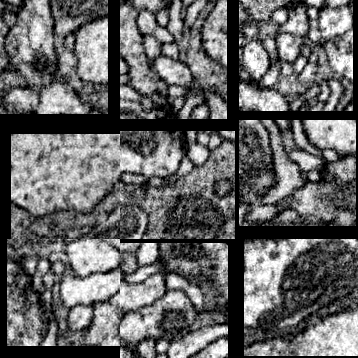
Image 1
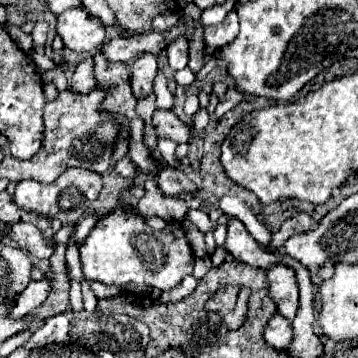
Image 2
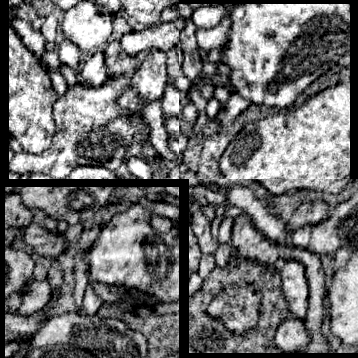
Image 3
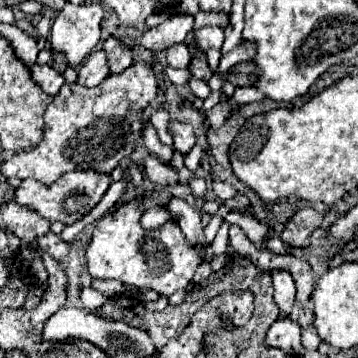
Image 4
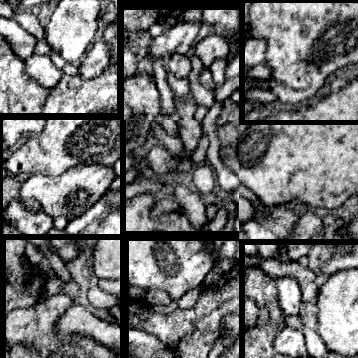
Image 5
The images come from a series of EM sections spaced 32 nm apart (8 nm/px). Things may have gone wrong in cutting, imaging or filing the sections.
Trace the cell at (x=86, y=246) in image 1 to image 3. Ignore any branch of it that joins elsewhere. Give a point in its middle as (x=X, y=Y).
(x=90, y=31)

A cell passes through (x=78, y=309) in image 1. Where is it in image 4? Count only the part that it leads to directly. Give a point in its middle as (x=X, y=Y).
(x=93, y=72)

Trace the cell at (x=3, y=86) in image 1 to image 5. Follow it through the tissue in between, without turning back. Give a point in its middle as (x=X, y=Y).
(x=291, y=342)

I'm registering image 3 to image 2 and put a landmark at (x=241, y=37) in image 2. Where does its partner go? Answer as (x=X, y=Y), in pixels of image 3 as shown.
(x=235, y=40)

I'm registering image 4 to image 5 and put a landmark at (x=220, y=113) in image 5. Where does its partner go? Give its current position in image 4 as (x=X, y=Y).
(x=216, y=103)

